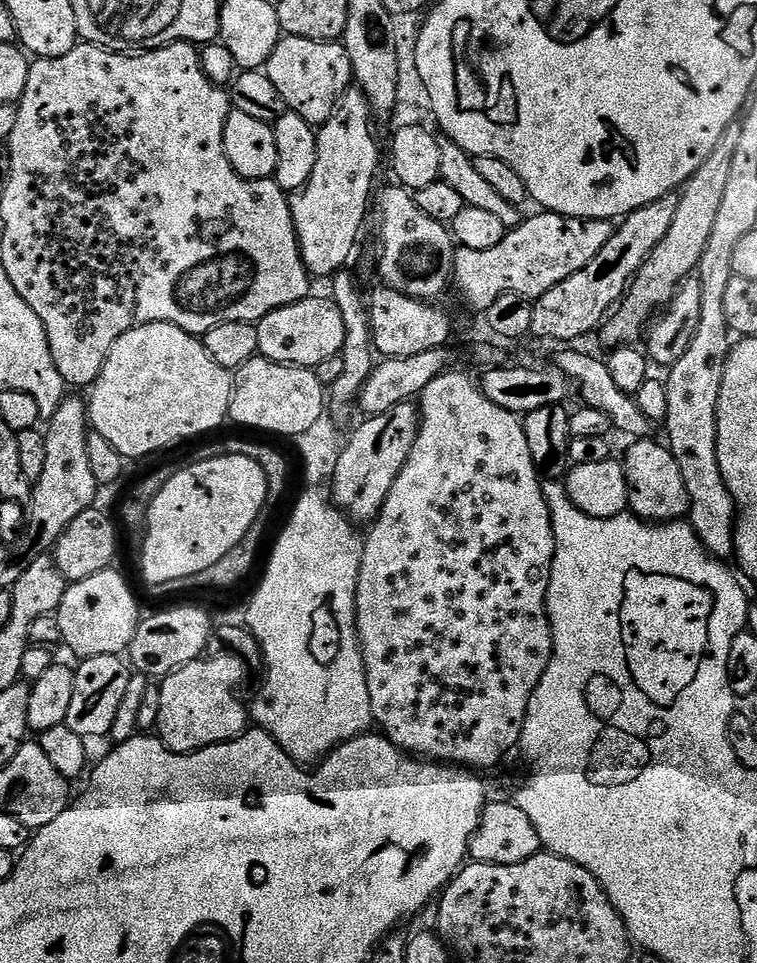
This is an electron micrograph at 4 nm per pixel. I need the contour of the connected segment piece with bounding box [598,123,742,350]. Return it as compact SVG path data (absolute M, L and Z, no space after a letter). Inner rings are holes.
M740 124L730 125L718 146L714 146L710 158L706 158L706 162L698 166L698 170L684 185L679 195L678 214L674 214L674 226L670 226L666 238L662 238L658 246L654 246L654 254L640 267L638 274L628 285L628 291L599 329L598 336L609 344L609 349L639 345L645 339L650 325L674 298L677 288L699 269L706 242L710 242L710 230L714 230L714 218L718 218L722 197L726 195L730 169L734 166L734 154L738 151L740 138Z

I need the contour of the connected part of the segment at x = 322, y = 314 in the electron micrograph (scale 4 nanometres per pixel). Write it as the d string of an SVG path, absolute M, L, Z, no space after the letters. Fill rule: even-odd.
M309 294L302 302L282 306L256 324L258 330L259 355L279 364L292 364L295 368L315 369L318 362L340 355L346 326L342 324L342 313L327 295Z

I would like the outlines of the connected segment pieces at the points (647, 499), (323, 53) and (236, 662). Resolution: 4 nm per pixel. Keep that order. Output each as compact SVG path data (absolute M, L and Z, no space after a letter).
M656 438L637 440L629 443L628 453L622 456L624 473L628 479L628 503L633 516L649 522L671 522L673 520L684 520L688 515L690 498L686 494L686 482L682 479L682 470L669 450L667 443L656 441Z
M285 35L274 46L266 71L278 94L282 94L288 111L313 126L325 124L331 118L345 92L354 84L350 54L346 54L343 43L327 40Z
M231 654L219 655L209 655L207 658L190 662L178 670L174 670L169 676L163 677L162 683L159 685L160 713L155 731L158 733L158 739L172 752L191 754L215 744L225 744L234 738L238 738L243 732L249 731L249 709L236 697L236 683L243 676L246 676L245 666L237 656Z

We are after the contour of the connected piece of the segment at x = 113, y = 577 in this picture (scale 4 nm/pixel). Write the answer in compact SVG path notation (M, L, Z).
M116 571L99 572L85 580L69 583L60 608L54 614L60 627L60 639L63 647L68 647L76 655L76 658L120 656L127 653L128 647L132 644L136 628L142 619L142 613L140 613L139 606L136 605L136 596L132 593L131 586L124 581L123 574Z

